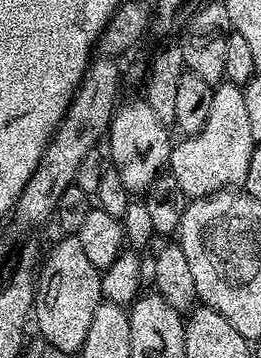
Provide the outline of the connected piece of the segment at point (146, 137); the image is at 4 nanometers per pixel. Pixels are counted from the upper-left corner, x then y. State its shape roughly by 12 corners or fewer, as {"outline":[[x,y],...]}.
{"outline":[[145,99],[110,119],[109,163],[145,193],[169,165],[172,139]]}

